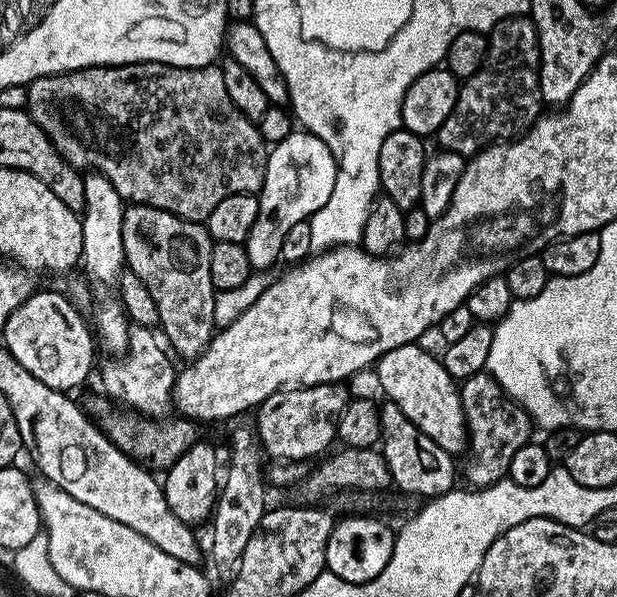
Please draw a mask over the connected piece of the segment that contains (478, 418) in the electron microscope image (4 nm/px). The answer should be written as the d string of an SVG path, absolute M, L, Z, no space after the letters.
M484 371L468 377L462 382L459 398L463 404L463 414L467 420L467 439L471 458L467 466L462 466L461 473L467 476L466 484L476 489L484 489L504 480L509 471L509 463L513 463L513 455L521 451L531 440L533 422L530 415L516 401L504 393L501 386Z

